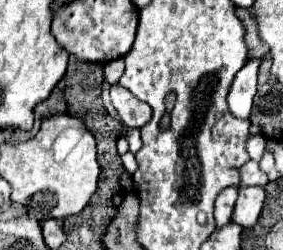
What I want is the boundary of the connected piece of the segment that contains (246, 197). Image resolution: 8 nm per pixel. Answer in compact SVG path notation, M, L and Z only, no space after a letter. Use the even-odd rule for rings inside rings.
M239 186L239 198L233 212L233 222L243 228L251 228L257 224L261 208L265 202L265 186Z

